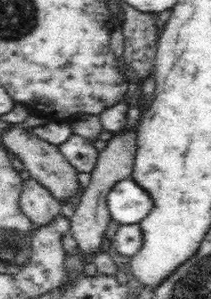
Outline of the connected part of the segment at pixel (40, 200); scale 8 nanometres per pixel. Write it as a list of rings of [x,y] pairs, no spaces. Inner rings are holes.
[[[33,177],[24,180],[19,206],[37,226],[49,225],[63,211],[59,201],[50,198],[45,187]]]

